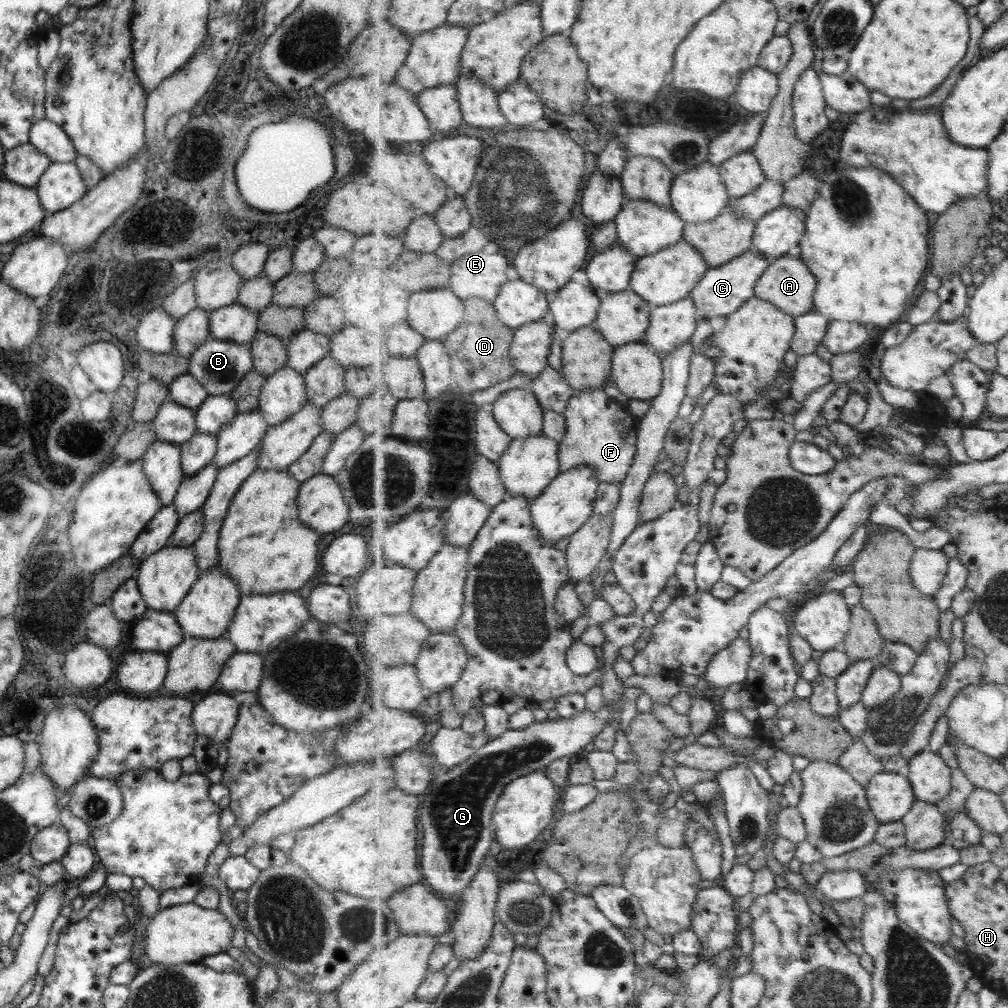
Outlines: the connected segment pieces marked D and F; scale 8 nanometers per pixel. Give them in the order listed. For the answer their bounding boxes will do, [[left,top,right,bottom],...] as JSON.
[[444,298,517,390],[560,389,640,486]]

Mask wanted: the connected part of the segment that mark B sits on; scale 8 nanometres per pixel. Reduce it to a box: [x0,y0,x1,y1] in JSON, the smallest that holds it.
[187,337,252,395]

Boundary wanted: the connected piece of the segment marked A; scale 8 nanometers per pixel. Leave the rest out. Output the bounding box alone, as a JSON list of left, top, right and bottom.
[756,251,818,319]

